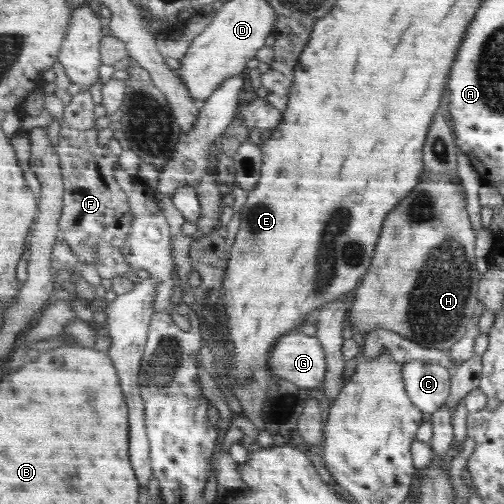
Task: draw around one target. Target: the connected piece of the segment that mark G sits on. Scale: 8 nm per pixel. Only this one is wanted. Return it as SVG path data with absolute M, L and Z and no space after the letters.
M299 329L280 338L270 353L272 376L310 389L321 387L326 379L327 355L322 342Z

